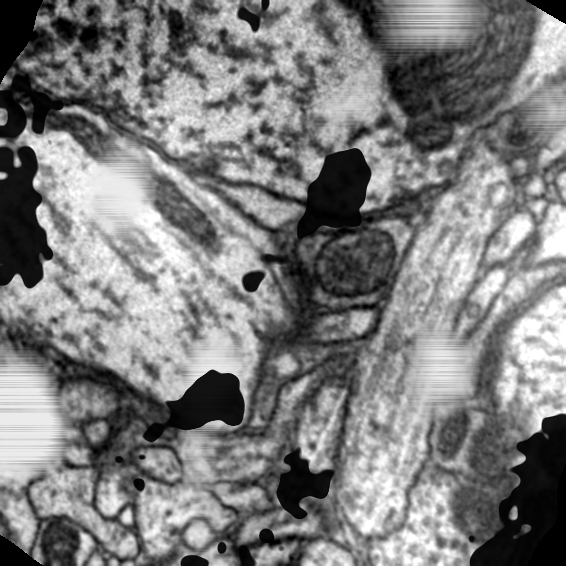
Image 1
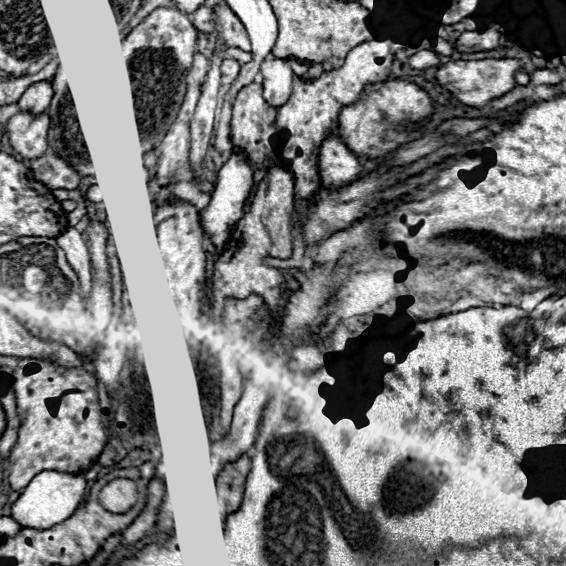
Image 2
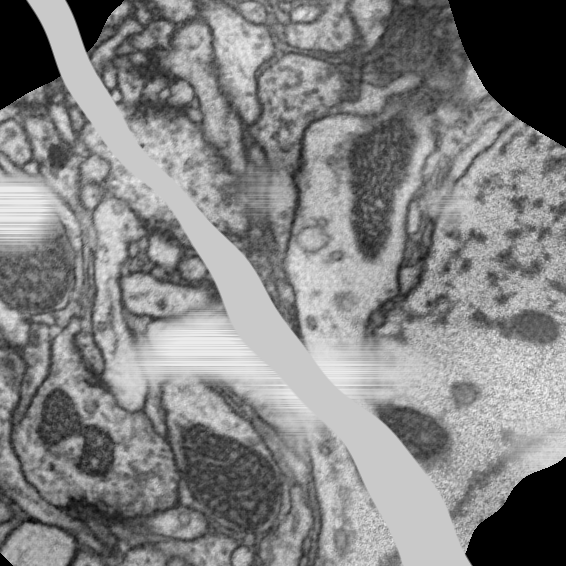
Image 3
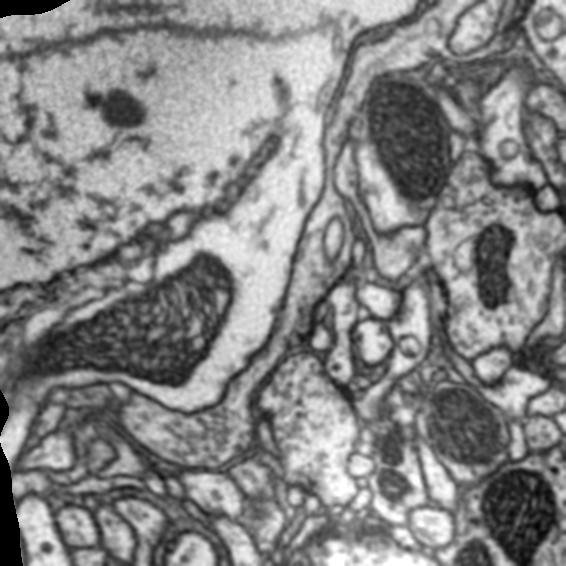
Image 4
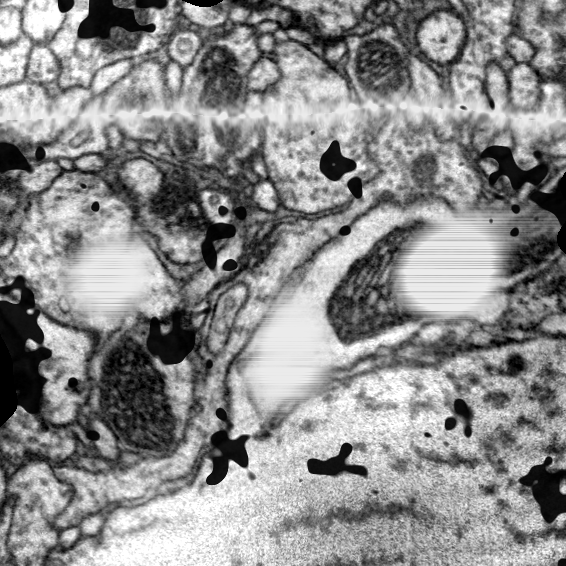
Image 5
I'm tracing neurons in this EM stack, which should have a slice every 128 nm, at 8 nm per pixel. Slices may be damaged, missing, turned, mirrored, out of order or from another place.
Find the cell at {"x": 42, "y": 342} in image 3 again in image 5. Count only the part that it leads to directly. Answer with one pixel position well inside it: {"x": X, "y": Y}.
{"x": 94, "y": 163}

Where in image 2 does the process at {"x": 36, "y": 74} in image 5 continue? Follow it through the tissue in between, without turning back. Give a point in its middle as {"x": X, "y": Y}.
{"x": 20, "y": 28}

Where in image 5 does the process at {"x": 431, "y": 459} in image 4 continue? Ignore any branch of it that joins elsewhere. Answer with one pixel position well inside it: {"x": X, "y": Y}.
{"x": 184, "y": 45}

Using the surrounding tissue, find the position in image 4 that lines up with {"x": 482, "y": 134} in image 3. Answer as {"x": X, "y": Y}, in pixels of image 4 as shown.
{"x": 40, "y": 292}

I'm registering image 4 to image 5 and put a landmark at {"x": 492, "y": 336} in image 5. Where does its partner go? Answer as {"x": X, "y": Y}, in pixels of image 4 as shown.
{"x": 72, "y": 271}

